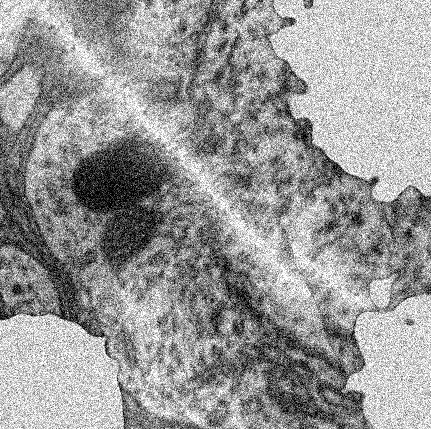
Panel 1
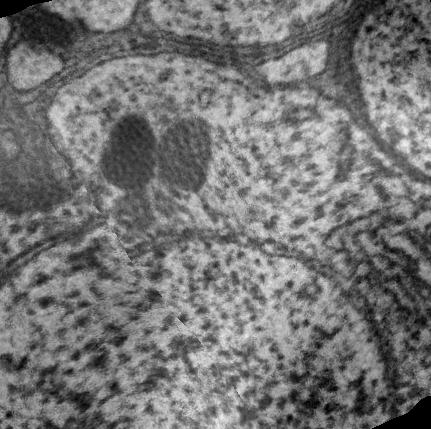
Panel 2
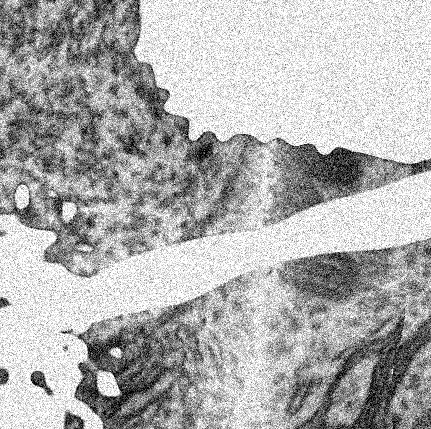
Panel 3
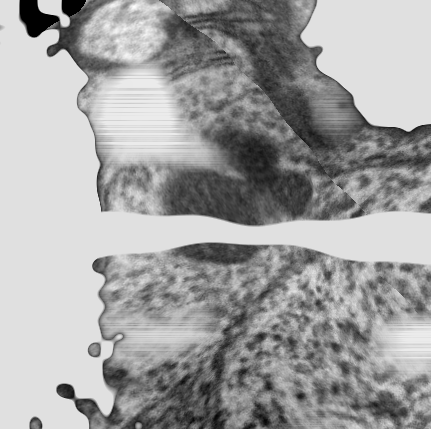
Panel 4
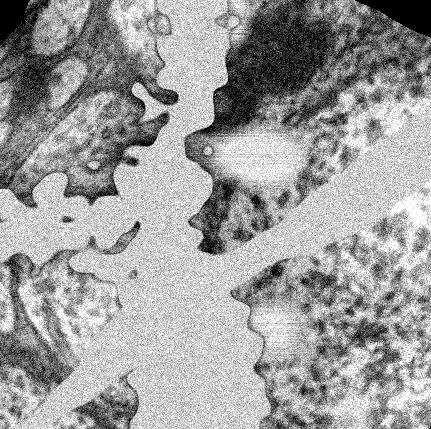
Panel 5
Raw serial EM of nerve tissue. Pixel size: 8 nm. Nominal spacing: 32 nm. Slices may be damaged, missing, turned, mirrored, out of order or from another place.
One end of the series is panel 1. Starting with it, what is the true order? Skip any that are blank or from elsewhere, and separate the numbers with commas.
1, 3, 2, 4, 5

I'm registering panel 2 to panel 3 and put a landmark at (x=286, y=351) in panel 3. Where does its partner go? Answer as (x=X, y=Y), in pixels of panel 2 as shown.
(x=253, y=143)

